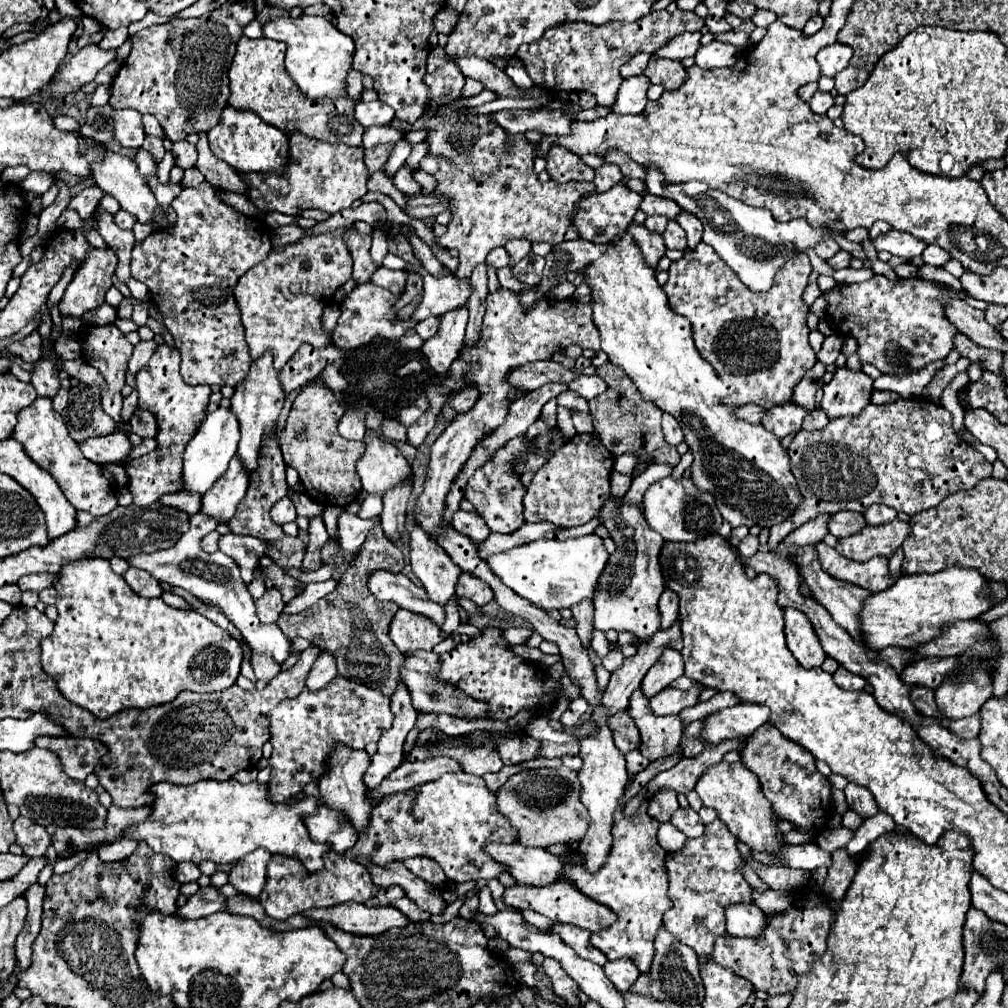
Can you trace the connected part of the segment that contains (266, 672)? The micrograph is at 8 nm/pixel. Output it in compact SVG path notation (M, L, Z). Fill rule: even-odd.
M251 653L251 665L253 665L257 679L261 679L265 683L269 683L271 679L275 679L281 673L281 667L275 665L275 661L271 661L271 657L267 657L267 653Z

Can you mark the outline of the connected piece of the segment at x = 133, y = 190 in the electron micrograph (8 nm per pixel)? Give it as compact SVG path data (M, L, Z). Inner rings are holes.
M111 151L111 157L107 157L103 165L95 165L95 183L101 191L113 195L121 207L135 215L141 223L149 223L155 231L159 229L153 221L157 209L155 195L139 173L135 173L131 157Z

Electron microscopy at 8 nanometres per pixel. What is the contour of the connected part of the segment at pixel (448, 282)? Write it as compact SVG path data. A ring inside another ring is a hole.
M407 265L405 271L417 271L423 275L425 281L425 295L421 297L421 303L415 307L411 315L411 319L415 321L423 321L427 317L439 317L441 313L457 309L471 295L469 281L455 281L453 275L435 279L423 267L415 267L415 265Z

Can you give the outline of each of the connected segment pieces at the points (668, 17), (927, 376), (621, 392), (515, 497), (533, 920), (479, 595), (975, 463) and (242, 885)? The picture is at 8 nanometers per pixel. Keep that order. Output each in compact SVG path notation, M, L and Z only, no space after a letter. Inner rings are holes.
M655 11L633 23L607 23L607 25L591 25L591 23L563 23L553 29L547 29L545 35L531 43L521 45L517 49L517 57L523 61L529 77L537 87L557 91L589 91L595 95L599 105L611 107L615 103L615 93L621 85L619 67L627 63L637 53L655 53L655 49L663 47L671 37L685 31L701 31L705 19L701 19L693 11L675 13Z
M943 361L929 365L923 369L923 373L911 373L909 377L891 377L891 375L881 375L875 379L875 389L877 391L895 391L901 397L919 397L925 385L933 379L937 369L943 365Z
M605 363L603 367L599 367L597 375L601 375L607 381L609 389L607 389L607 393L589 401L589 413L595 421L595 427L599 429L599 439L603 441L603 445L607 445L607 449L613 455L633 453L639 459L639 463L633 471L633 477L643 473L653 463L667 463L671 467L677 467L681 461L681 455L677 453L677 449L667 445L663 439L661 409L645 403L641 399L641 395L633 389L633 381L617 365Z
M517 437L515 441L511 441L511 445L505 445L495 455L495 461L491 461L491 465L477 469L471 481L467 483L465 497L477 507L477 511L481 513L481 517L485 519L491 531L511 533L519 529L519 525L523 525L523 503L521 501L525 495L525 489L519 477L511 477L511 465L507 465L507 461L511 461L511 453L519 453L519 449L527 449L527 445L529 441L525 441L523 437Z
M517 911L517 913L521 913L531 925L535 925L535 927L539 927L539 929L546 930L549 925L553 925L551 921L547 921L547 917L543 917L543 915L539 915L539 913L535 913L535 911Z
M461 573L459 577L459 585L455 587L457 597L465 597L471 599L473 603L477 603L479 607L487 605L493 599L493 591L491 587L487 587L487 583L483 583L479 577L473 577L471 573Z
M927 397L897 399L895 403L885 405L871 403L859 417L841 417L839 421L829 421L823 431L799 431L789 445L789 457L791 469L803 493L803 505L787 521L771 527L771 553L777 551L777 547L789 533L793 533L805 521L817 517L819 513L837 513L843 509L863 513L869 505L883 503L893 507L895 511L915 515L939 505L947 495L961 489L973 489L979 481L991 477L991 463L953 433L951 413L939 403L929 401Z
M255 849L255 853L249 853L229 871L229 883L235 885L241 893L249 897L259 897L265 881L267 881L267 863L271 861L271 853L267 849Z

